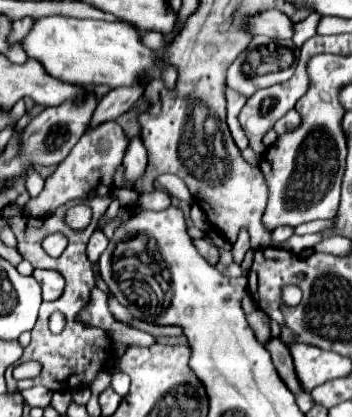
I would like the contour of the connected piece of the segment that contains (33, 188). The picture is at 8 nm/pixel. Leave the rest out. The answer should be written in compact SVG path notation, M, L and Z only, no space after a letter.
M33 170L33 172L29 172L29 180L27 180L27 192L35 198L35 196L39 196L41 194L41 190L43 190L43 184L45 184L45 180Z

